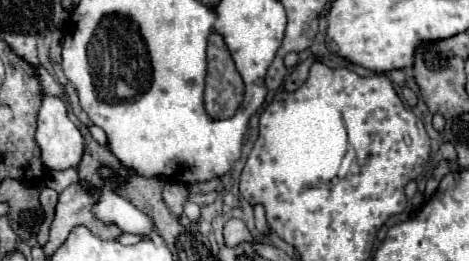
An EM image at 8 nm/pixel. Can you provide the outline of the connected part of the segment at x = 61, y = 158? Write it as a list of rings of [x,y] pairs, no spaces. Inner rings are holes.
[[[44,96],[38,112],[36,142],[42,150],[42,162],[48,170],[76,168],[86,148],[84,136],[68,118],[66,104],[54,96]]]

